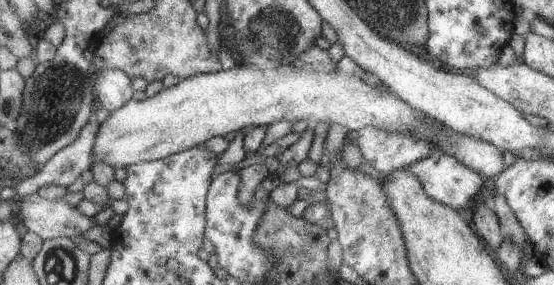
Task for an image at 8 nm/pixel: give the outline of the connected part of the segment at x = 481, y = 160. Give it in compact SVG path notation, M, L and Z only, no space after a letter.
M236 64L217 73L197 74L179 80L173 87L143 101L132 100L111 113L101 124L94 150L93 166L106 163L128 168L146 161L159 161L192 147L203 145L214 136L226 136L244 127L270 126L272 122L307 120L315 124L338 124L348 131L373 126L389 131L406 131L432 141L440 154L452 155L464 166L488 178L505 166L500 151L487 142L459 135L449 128L432 128L431 118L410 108L397 96L376 83L364 83L343 72L303 71L289 65L288 72Z

